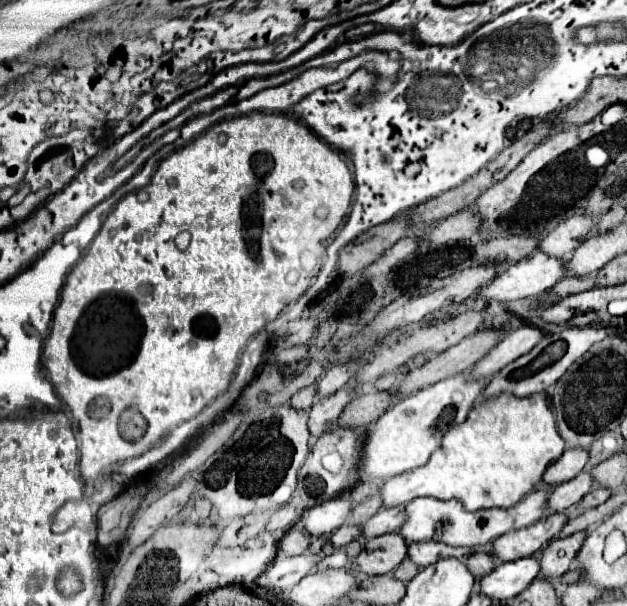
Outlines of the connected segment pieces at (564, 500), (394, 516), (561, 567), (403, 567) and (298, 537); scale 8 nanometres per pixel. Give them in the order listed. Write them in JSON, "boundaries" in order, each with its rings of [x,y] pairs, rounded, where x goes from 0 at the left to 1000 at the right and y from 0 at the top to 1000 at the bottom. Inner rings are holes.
{"boundaries":[[[[928,777],[922,787],[890,800],[877,814],[874,830],[871,830],[874,847],[896,847],[896,843],[903,843],[906,837],[919,833],[941,807],[944,807],[944,787],[941,787],[938,777]]],[[[625,837],[625,840],[606,840],[596,853],[590,853],[577,870],[577,886],[593,889],[612,880],[635,876],[635,870],[644,863],[644,843],[641,837]]],[[[915,880],[900,889],[880,889],[880,896],[861,909],[861,952],[890,955],[903,946],[928,903],[931,886],[935,880]]],[[[644,922],[635,936],[632,936],[632,942],[628,942],[628,952],[632,955],[638,955],[641,962],[651,962],[660,949],[667,946],[667,936],[657,929],[657,926],[651,926],[651,922]]],[[[477,860],[466,873],[456,876],[456,883],[450,886],[447,899],[443,899],[443,909],[450,909],[453,916],[478,916],[488,909],[491,903],[491,889],[485,886],[485,863]],[[478,876],[478,880],[472,880]]]]}

